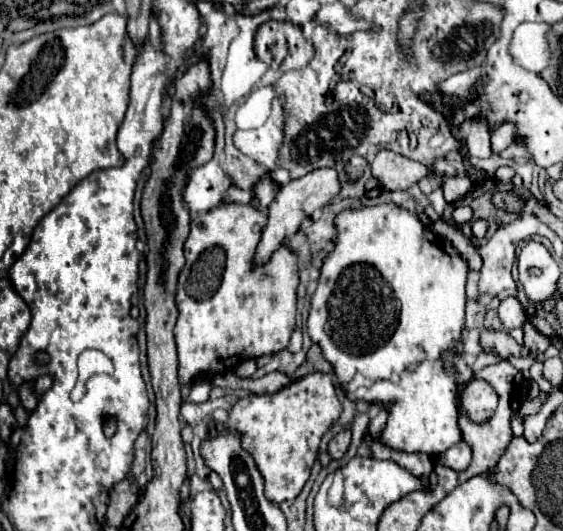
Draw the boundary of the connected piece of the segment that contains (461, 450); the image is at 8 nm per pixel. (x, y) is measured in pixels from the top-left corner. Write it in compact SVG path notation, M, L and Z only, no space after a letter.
M466 441L456 443L454 447L450 447L448 451L444 451L442 455L436 457L436 463L442 463L442 465L446 465L450 469L456 469L456 471L466 469L470 465L470 461L472 461L472 451L470 451Z

